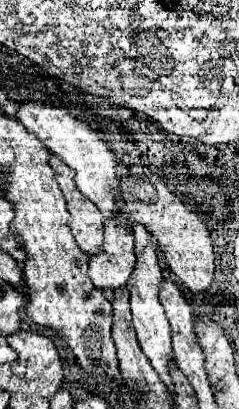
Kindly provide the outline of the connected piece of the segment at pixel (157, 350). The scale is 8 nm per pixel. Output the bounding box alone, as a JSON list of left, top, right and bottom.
[126,241,174,391]

